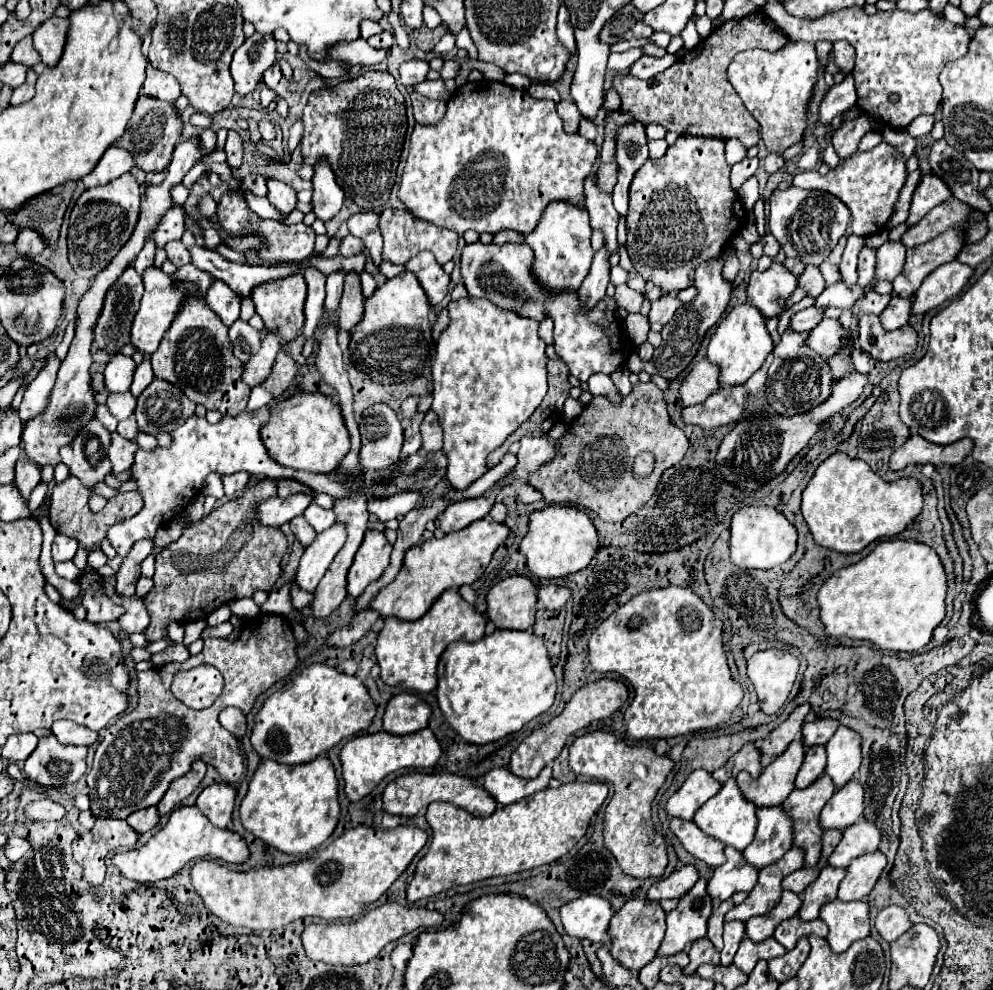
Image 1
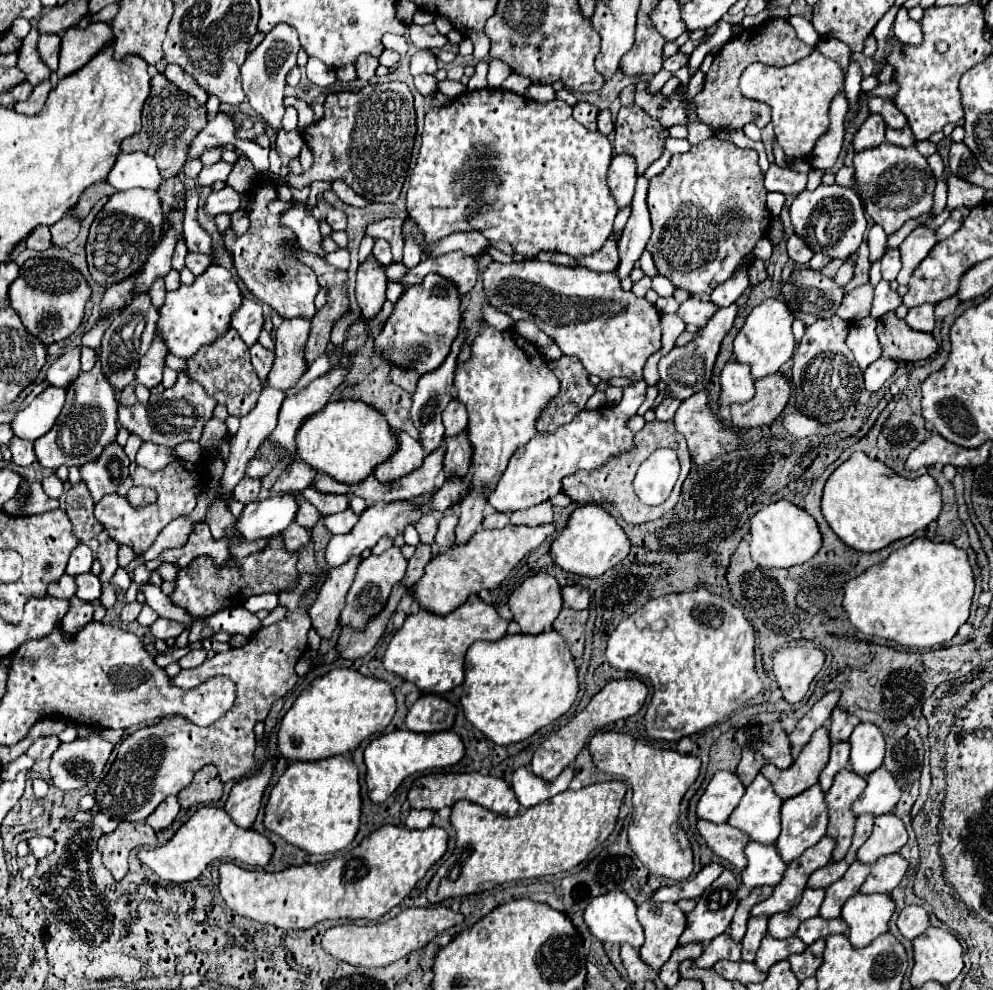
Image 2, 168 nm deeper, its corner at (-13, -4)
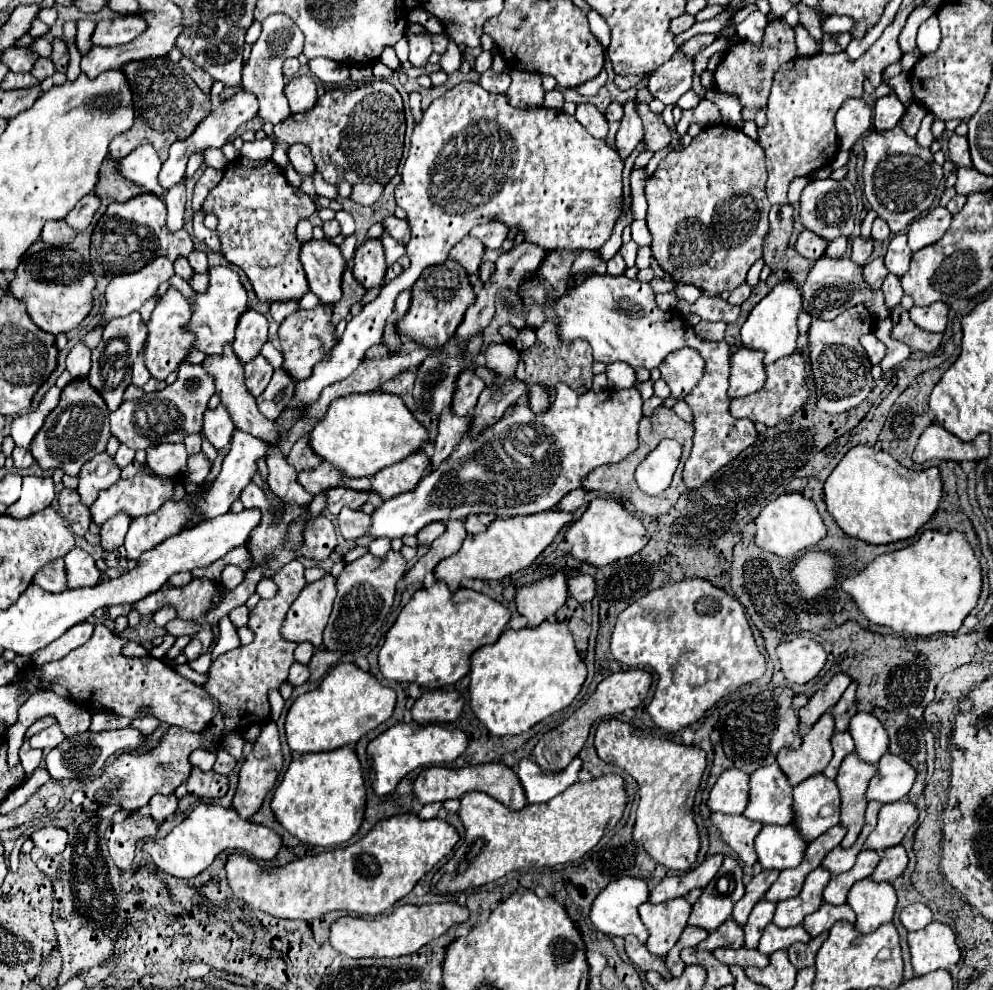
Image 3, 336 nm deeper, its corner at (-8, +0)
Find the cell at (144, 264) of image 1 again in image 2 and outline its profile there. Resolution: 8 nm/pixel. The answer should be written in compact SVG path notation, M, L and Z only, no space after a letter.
M157 277L157 281L153 281L153 285L149 289L149 295L151 295L155 307L163 305L163 301L165 301L165 283L163 283L163 277Z

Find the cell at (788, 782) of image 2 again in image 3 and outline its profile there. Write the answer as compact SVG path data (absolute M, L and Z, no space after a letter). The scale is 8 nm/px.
M826 711L814 727L804 735L804 743L800 749L780 749L778 761L786 777L792 785L802 783L804 779L822 773L832 759L832 745L830 737L834 733L834 717Z

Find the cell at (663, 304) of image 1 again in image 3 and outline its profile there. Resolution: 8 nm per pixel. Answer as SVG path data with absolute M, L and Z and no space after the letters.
M702 295L696 303L680 301L676 309L682 315L698 313L706 321L724 321L724 323L734 323L738 319L738 313L740 313L740 307L734 307L726 299L712 297L712 295Z

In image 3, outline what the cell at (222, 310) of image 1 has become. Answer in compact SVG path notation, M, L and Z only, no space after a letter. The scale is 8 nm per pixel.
M248 309L236 327L236 341L232 343L234 353L246 365L252 357L260 355L262 345L268 341L268 321L262 313Z

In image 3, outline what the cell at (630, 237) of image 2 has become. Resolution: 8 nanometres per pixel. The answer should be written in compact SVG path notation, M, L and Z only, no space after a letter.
M630 241L630 243L626 243L626 245L620 247L620 253L622 253L622 257L624 257L624 261L626 261L628 267L636 265L636 251L638 251L638 245L634 241Z

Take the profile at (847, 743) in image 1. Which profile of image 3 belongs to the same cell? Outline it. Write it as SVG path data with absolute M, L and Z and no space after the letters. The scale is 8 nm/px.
M856 713L850 721L850 735L856 743L856 753L866 763L878 763L888 751L888 733L872 713Z

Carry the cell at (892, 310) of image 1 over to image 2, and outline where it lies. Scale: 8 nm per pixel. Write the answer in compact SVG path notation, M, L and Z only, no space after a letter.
M925 303L925 305L919 305L919 307L911 307L907 317L905 317L907 325L915 331L925 331L925 333L931 333L933 327L935 327L935 317L933 317L933 305Z

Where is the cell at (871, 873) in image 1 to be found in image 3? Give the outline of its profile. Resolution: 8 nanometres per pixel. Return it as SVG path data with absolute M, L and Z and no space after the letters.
M894 845L884 851L882 861L878 863L878 867L872 873L872 879L892 883L896 877L900 877L906 871L906 867L908 867L908 855L906 855L904 847Z

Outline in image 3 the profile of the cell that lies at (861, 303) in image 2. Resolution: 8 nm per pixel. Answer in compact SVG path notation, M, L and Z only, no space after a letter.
M878 257L878 259L872 259L864 265L864 277L866 277L866 283L872 287L872 289L880 289L882 287L882 281L886 279L888 275L888 269L884 265L884 257Z

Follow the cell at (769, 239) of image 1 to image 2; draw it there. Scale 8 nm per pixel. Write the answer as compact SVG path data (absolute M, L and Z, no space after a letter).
M791 235L791 237L787 239L787 255L789 255L789 259L793 259L795 263L805 265L805 263L813 257L813 251L811 251L797 235Z

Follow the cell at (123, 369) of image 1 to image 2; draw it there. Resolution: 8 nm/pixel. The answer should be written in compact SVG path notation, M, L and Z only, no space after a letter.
M155 335L151 349L149 349L149 351L141 357L141 361L139 361L135 383L137 383L137 385L145 385L145 387L149 387L149 389L155 387L155 385L159 385L159 383L161 383L161 371L163 371L163 367L165 367L163 359L165 359L167 353L169 353L169 351L167 351L165 343L161 341L161 337Z

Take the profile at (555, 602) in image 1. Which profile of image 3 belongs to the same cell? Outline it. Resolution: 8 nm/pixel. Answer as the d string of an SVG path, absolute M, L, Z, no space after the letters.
M578 575L568 581L570 597L576 601L592 601L596 595L596 581L590 575Z

